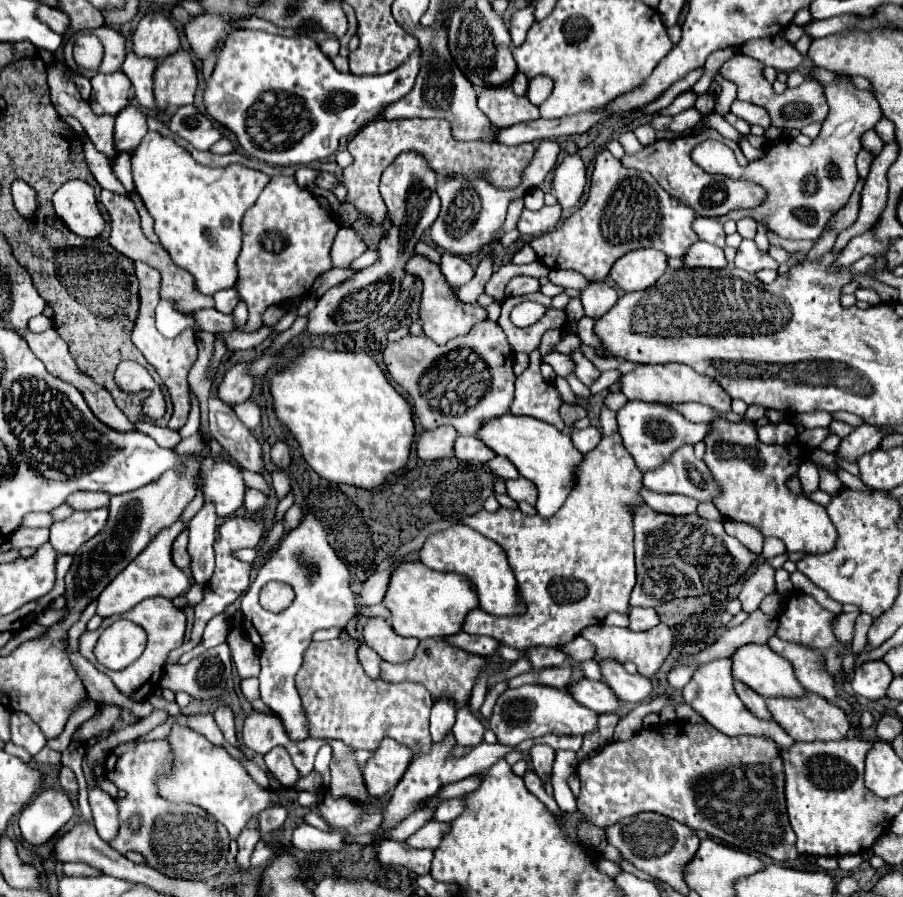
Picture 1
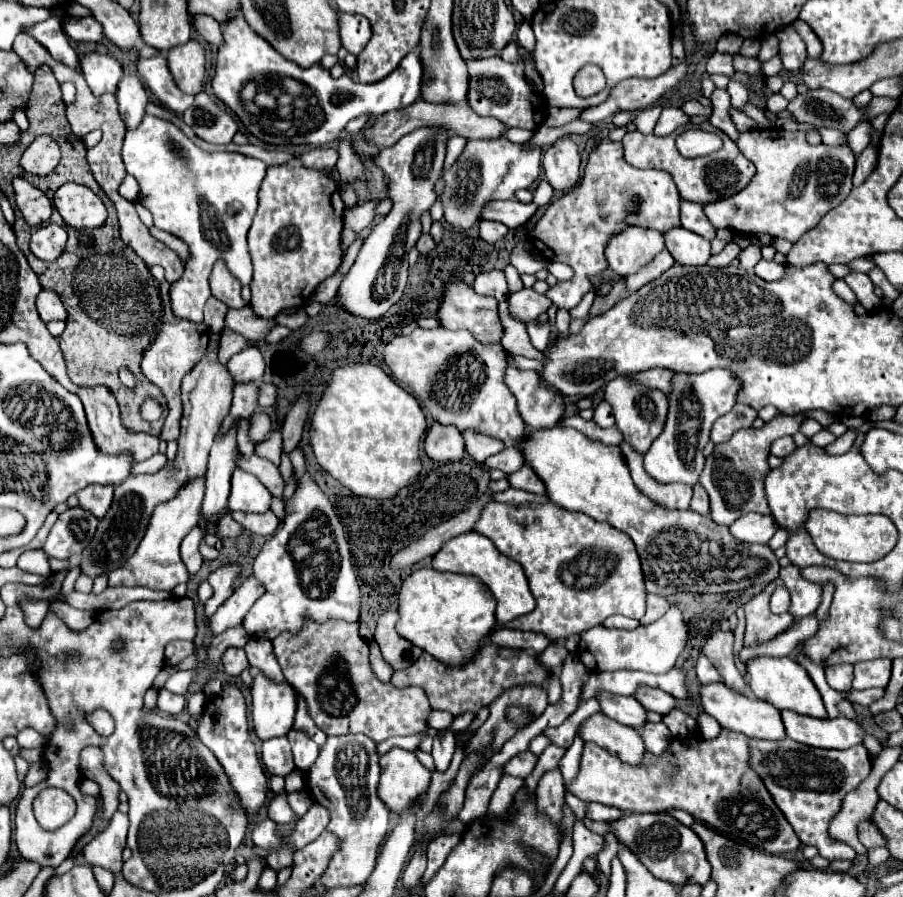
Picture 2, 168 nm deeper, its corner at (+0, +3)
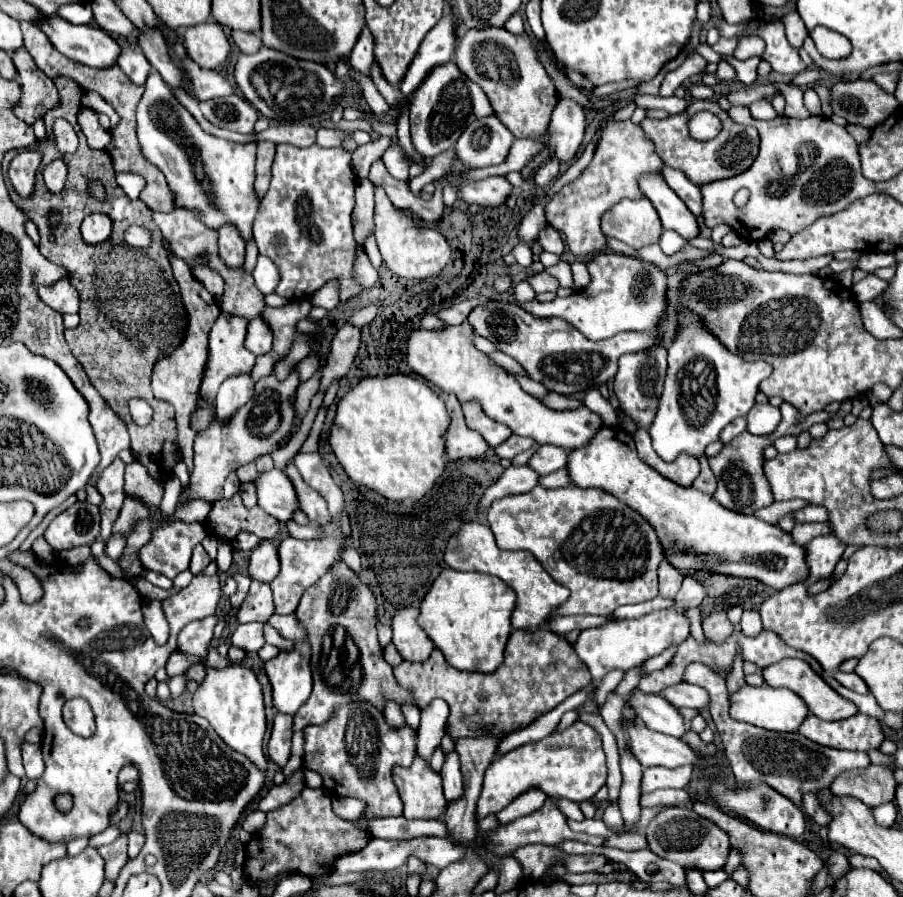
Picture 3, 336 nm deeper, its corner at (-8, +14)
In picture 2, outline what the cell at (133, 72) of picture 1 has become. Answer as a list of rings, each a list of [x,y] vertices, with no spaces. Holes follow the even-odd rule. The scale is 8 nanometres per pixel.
[[[163,55],[141,59],[137,63],[137,73],[143,77],[145,87],[153,93],[153,97],[167,109],[175,113],[183,113],[187,107],[193,105],[193,95],[185,95],[175,83],[173,75],[169,73],[167,59]]]

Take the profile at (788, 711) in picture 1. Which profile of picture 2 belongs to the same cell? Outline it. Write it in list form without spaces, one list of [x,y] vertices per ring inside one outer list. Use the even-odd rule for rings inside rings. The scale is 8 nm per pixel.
[[[781,711],[787,737],[821,749],[849,749],[863,741],[863,727],[847,717],[837,719],[811,719],[793,711]]]

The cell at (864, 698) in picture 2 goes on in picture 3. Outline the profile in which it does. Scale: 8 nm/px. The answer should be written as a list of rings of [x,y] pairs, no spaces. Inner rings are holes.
[[[835,672],[835,678],[837,678],[845,688],[849,688],[849,690],[853,690],[853,692],[857,692],[857,694],[869,694],[867,684],[865,684],[855,672],[851,672],[851,674]]]

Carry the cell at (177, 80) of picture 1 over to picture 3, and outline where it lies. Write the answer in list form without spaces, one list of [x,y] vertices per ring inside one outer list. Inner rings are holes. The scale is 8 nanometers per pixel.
[[[205,22],[185,30],[183,46],[187,56],[201,68],[217,68],[229,56],[229,40],[217,22]]]

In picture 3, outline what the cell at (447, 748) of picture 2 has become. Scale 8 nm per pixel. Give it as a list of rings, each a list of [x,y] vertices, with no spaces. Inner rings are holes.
[[[449,752],[445,754],[445,762],[443,762],[443,770],[441,770],[441,778],[443,778],[443,792],[445,798],[457,800],[463,794],[463,782],[461,782],[461,770],[459,770],[461,762],[457,758],[457,752]]]

